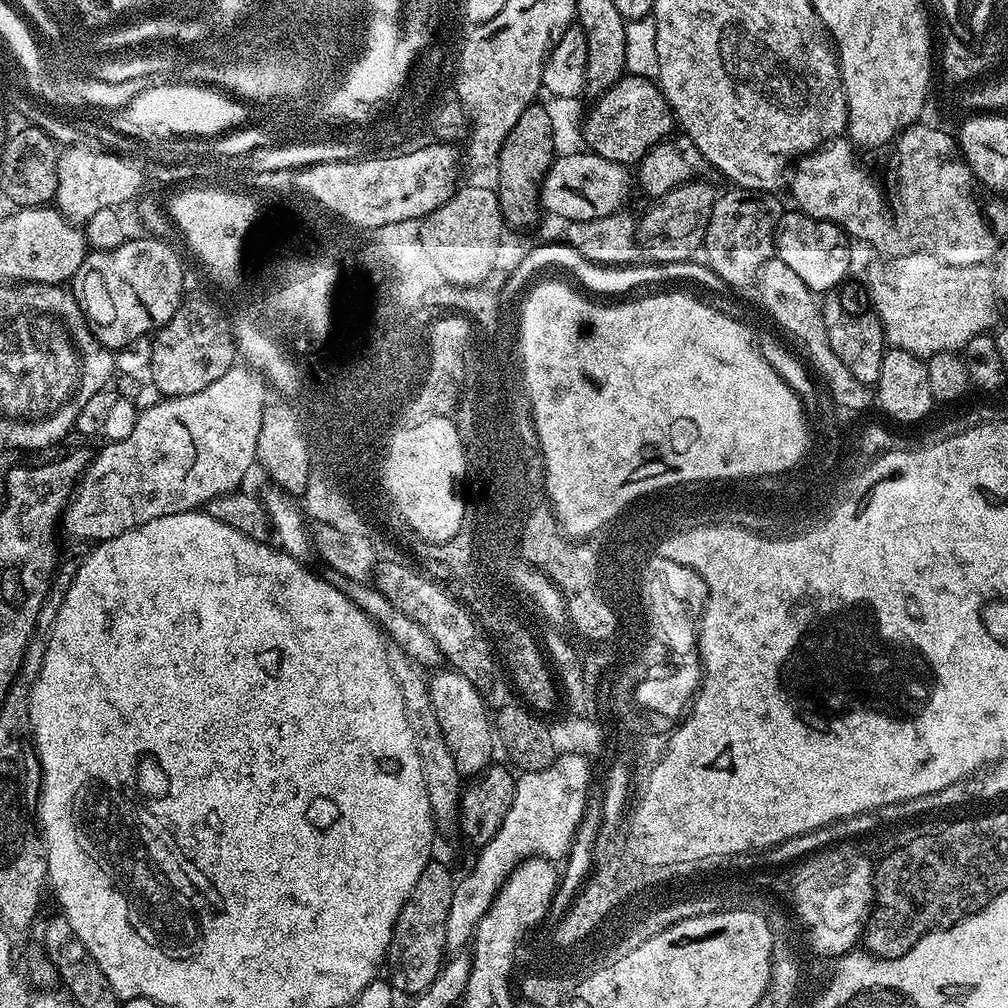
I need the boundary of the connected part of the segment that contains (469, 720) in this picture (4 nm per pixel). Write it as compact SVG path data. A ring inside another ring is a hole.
M440 670L428 681L432 691L434 714L438 714L438 726L442 726L442 738L454 754L454 762L465 777L472 778L493 763L492 744L494 748L494 724L490 712L484 709L481 689L472 685L470 678L455 670ZM437 675L437 676L436 676ZM436 676L436 677L435 677Z

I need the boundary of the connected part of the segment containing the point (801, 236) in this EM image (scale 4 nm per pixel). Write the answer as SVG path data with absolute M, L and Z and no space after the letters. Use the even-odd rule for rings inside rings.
M799 210L785 211L776 226L775 255L786 262L786 266L790 266L790 270L794 270L794 274L798 274L798 278L802 278L802 282L806 282L806 286L817 294L831 293L836 290L831 288L843 282L852 264L852 252L848 244L849 237L836 224L815 220Z

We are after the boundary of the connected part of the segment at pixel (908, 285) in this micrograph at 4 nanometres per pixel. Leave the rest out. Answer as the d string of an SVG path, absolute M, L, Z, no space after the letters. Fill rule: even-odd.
M911 252L905 256L876 258L868 268L864 280L868 283L871 311L884 331L885 341L891 347L901 348L921 358L930 358L935 352L959 353L972 338L989 331L998 313L998 292L994 287L994 272L983 264L950 266L934 254Z

